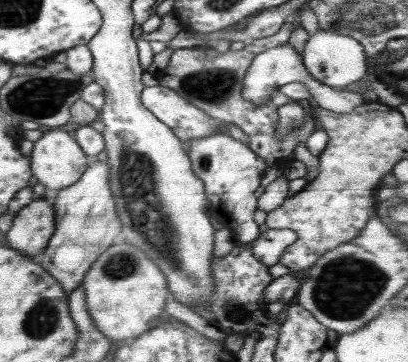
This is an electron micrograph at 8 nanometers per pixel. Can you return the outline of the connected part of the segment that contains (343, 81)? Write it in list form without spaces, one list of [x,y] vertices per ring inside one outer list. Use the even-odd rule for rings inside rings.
[[[320,29],[311,34],[301,55],[303,64],[311,76],[323,85],[334,89],[348,88],[367,76],[367,62],[363,46],[357,40],[333,30]]]

